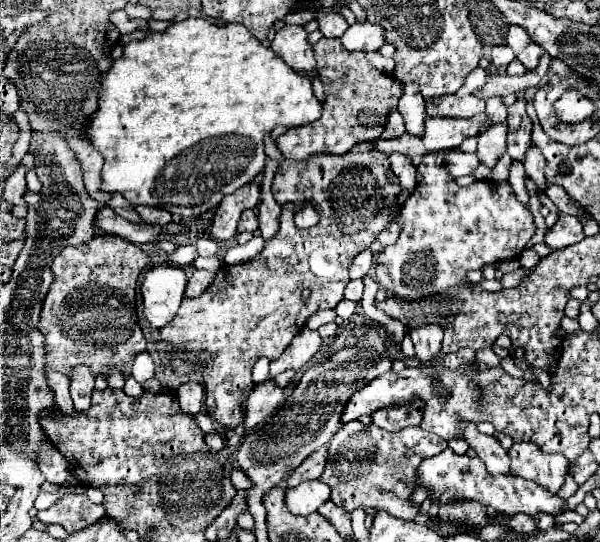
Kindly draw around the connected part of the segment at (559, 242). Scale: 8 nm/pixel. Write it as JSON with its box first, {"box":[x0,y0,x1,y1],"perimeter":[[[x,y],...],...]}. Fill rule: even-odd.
{"box":[544,215,584,249],"perimeter":[[[560,215],[558,221],[554,223],[554,227],[550,227],[544,235],[544,243],[550,249],[562,249],[562,247],[574,245],[582,239],[584,239],[582,223],[578,217],[572,217],[572,215]]]}

